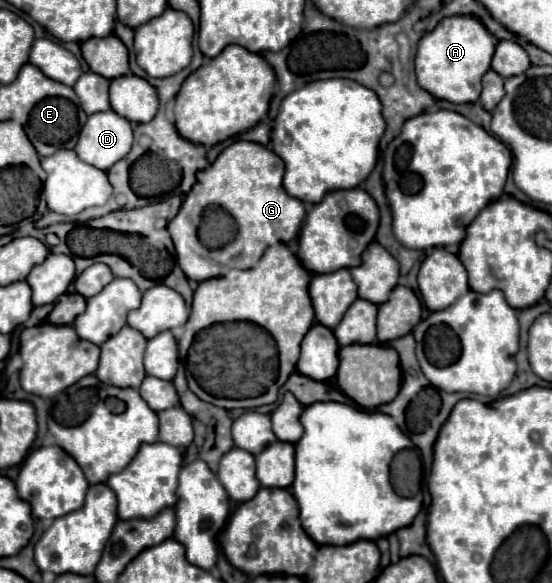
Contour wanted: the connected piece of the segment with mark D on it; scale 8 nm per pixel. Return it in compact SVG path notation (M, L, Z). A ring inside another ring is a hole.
M106 110L88 116L74 150L80 160L106 172L122 160L130 148L132 124L114 110Z

